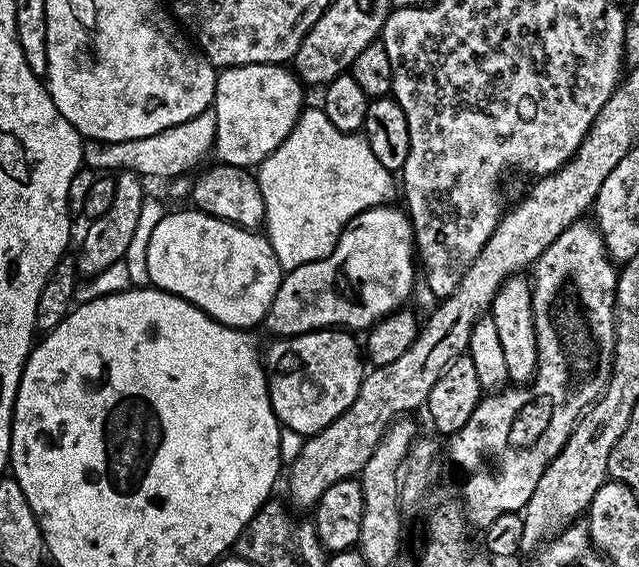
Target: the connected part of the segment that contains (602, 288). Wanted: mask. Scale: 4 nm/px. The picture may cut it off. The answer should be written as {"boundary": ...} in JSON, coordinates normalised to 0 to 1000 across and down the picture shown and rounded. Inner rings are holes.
{"boundary":[[[917,392],[894,393],[839,455],[831,473],[833,550],[842,608],[842,644],[831,677],[801,679],[759,695],[742,728],[736,728],[736,743],[700,769],[703,806],[714,817],[726,817],[723,899],[740,931],[765,929],[793,901],[818,903],[829,884],[829,869],[836,869],[842,857],[842,841],[848,841],[854,820],[876,797],[908,734],[933,709],[958,663],[958,631],[964,621],[967,478],[945,434],[945,420],[925,392]]]}

